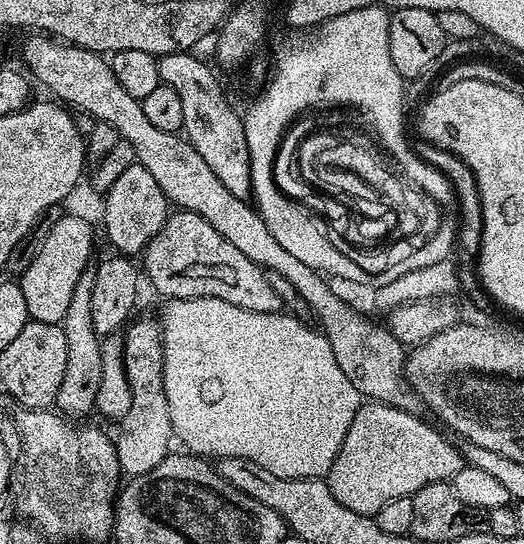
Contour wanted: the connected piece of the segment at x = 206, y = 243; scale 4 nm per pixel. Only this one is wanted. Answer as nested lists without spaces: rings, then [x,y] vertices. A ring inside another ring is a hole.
[[[175,209],[170,212],[165,221],[165,225],[157,234],[148,241],[147,248],[141,252],[141,271],[147,279],[160,291],[167,295],[168,300],[172,299],[220,299],[229,301],[229,305],[237,305],[237,309],[249,309],[253,313],[273,313],[280,314],[284,310],[285,304],[281,297],[277,297],[275,290],[269,286],[267,272],[258,267],[241,249],[234,245],[229,245],[205,217],[201,217],[192,211]]]

